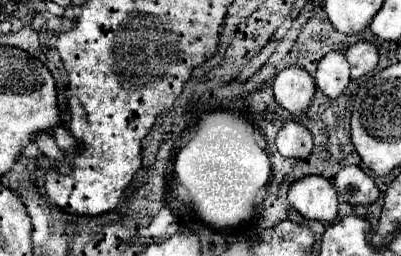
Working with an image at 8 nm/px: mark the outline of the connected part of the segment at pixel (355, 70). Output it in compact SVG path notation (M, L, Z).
M356 42L356 44L352 44L348 48L346 56L348 56L354 80L370 74L378 66L378 50L370 42Z

